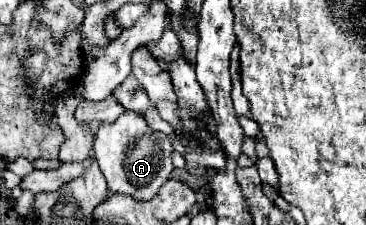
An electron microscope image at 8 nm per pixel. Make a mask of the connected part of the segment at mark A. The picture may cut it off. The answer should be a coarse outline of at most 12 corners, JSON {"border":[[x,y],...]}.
{"border":[[125,112],[99,124],[109,192],[151,200],[171,178],[169,138]]}

